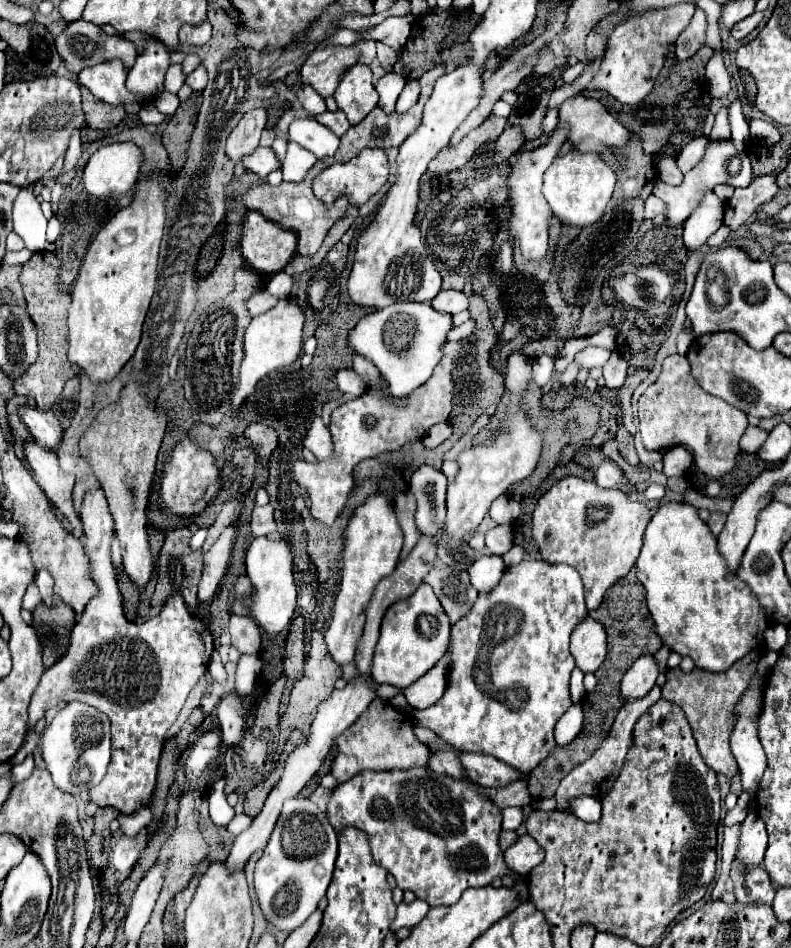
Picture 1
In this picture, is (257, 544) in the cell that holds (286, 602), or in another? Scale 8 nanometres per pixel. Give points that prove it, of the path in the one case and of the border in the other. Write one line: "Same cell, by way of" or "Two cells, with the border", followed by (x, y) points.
Same cell, by way of (263, 570)

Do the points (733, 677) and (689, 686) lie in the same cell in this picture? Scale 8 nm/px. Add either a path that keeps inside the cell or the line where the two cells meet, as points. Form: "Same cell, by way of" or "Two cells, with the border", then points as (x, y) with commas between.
Same cell, by way of (692, 689)

